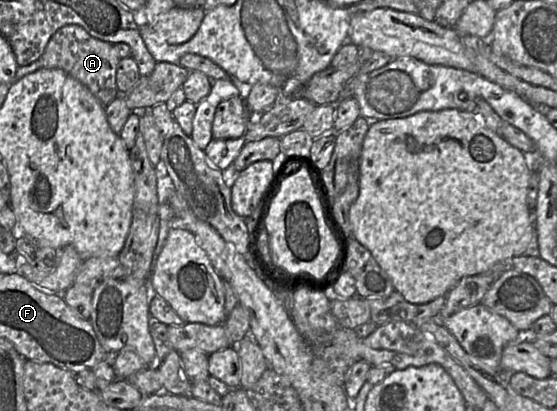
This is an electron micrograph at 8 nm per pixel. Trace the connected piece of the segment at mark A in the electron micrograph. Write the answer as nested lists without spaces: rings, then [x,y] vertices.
[[[69,24],[52,35],[39,59],[18,67],[16,78],[18,80],[39,69],[61,69],[86,86],[106,107],[121,94],[116,83],[117,64],[120,59],[113,44],[92,37],[79,25]]]

